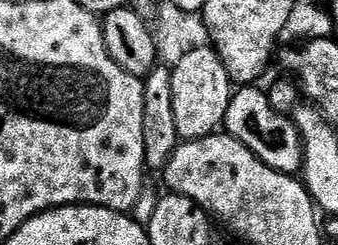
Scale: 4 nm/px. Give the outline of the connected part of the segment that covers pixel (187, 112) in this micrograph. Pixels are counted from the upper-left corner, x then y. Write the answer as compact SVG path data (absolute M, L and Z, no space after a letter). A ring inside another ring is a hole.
M204 44L176 57L174 62L175 67L171 70L171 122L180 134L178 137L190 140L216 133L233 93L233 83L222 60L210 45Z

